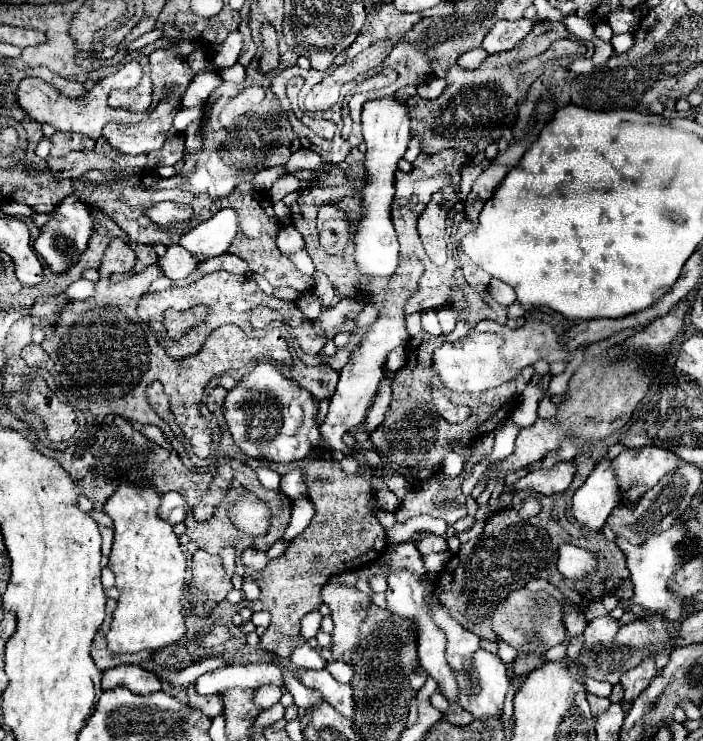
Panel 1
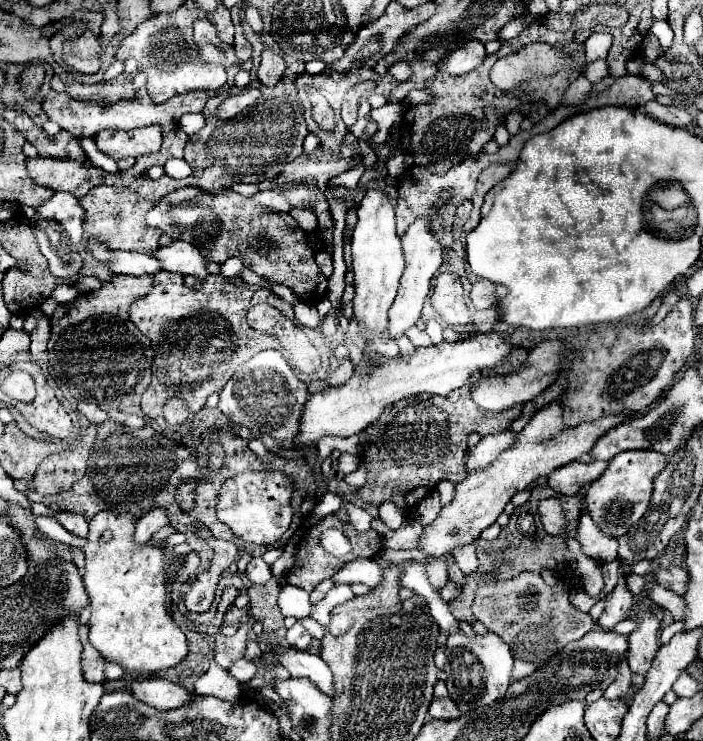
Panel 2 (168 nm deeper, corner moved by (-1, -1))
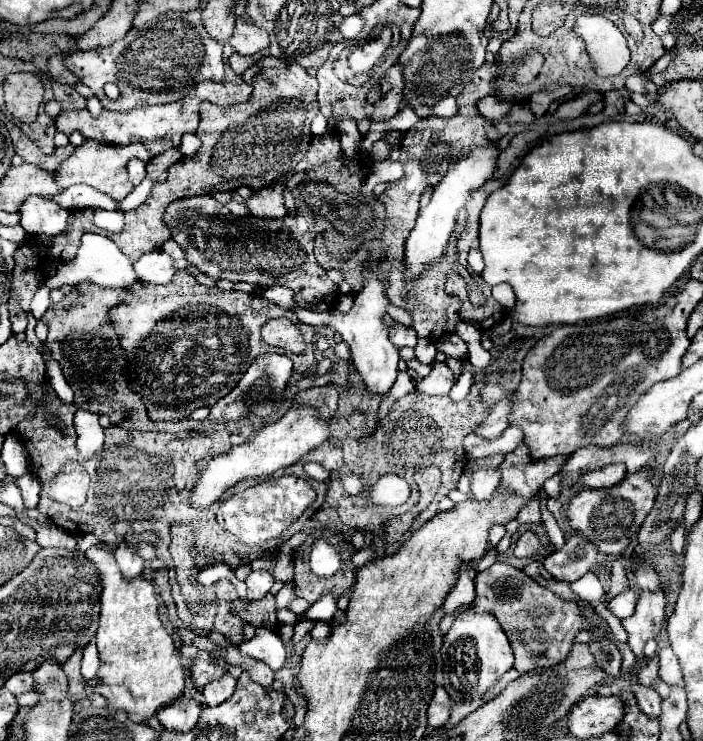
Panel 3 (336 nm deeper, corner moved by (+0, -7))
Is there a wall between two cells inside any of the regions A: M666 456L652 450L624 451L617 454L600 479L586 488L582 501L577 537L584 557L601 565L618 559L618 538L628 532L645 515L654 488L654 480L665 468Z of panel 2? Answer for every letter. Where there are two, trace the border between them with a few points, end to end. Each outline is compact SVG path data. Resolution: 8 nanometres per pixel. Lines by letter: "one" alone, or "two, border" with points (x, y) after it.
A: two, border (583, 511), (602, 533), (617, 540)

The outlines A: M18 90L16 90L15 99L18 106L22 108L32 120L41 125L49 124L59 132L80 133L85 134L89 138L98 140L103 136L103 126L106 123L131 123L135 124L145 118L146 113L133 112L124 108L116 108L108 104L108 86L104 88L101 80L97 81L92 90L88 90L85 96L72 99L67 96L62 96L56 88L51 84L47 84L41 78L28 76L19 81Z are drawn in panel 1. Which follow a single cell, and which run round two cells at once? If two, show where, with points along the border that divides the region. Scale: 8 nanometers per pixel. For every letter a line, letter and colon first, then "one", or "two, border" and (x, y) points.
A: one

